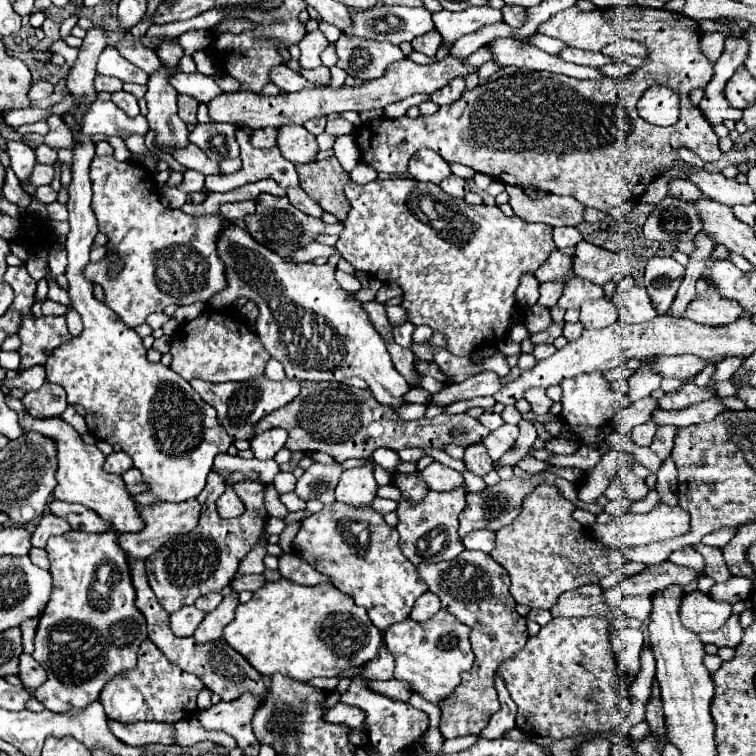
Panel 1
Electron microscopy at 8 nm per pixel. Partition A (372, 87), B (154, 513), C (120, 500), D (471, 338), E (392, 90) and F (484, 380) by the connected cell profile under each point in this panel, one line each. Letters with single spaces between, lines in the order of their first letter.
A E
B
C
D
F

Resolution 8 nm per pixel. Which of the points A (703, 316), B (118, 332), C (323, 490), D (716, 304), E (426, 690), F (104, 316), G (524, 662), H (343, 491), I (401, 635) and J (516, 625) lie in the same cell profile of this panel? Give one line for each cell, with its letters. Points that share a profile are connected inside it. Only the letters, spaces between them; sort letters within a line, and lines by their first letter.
A D
B F
C
E I
G
H
J

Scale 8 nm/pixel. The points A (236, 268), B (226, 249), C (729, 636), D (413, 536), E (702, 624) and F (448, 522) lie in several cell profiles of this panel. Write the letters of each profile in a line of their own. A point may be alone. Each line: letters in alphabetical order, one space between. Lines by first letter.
A B
C
D F
E

